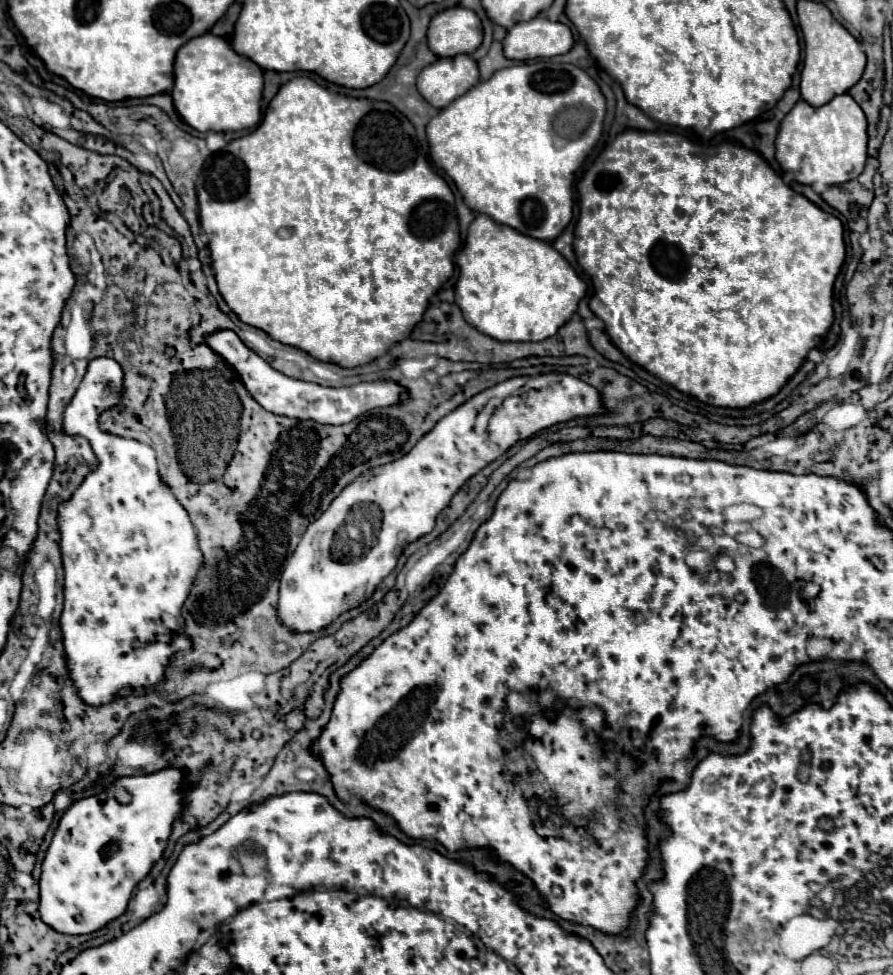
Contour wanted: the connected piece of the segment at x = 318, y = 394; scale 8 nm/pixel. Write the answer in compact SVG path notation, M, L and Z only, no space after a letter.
M233 331L213 333L207 339L207 343L211 345L213 351L217 351L239 373L247 391L251 393L251 397L255 401L259 401L261 407L265 407L267 411L283 413L287 417L295 417L295 419L313 419L313 421L323 421L323 423L329 423L329 425L343 425L343 423L359 417L359 413L365 413L365 411L371 411L371 409L383 407L383 405L395 405L395 401L399 401L399 393L403 391L393 381L357 383L357 385L351 385L351 387L335 389L335 387L321 387L321 385L315 385L315 383L291 379L291 377L275 371L255 351L245 347Z

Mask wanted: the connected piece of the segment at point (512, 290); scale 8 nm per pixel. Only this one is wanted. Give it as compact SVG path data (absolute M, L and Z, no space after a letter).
M477 215L473 219L455 263L459 267L455 303L463 309L463 317L467 317L469 325L475 325L475 329L497 341L543 341L555 335L557 329L577 311L577 303L587 291L587 285L551 243L527 237L507 225L499 225L489 215Z

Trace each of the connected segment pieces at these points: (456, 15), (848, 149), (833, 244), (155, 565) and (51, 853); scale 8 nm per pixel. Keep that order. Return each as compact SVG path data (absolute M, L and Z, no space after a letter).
M451 7L437 13L429 23L427 43L437 57L473 53L481 45L481 41L481 21L471 9Z
M847 93L833 97L829 103L821 105L821 107L813 107L801 99L795 103L795 107L781 121L779 133L775 139L775 149L777 149L775 159L779 161L781 169L787 173L793 173L795 181L801 185L847 183L863 173L863 167L867 161L867 119L865 119L865 113L855 103L855 99Z
M625 129L607 145L593 165L583 171L577 183L577 193L579 219L575 225L575 255L583 271L587 271L593 281L595 293L589 301L589 309L605 323L611 343L633 363L641 365L661 381L673 385L681 393L697 397L707 405L743 409L773 397L801 367L809 349L821 345L833 323L833 281L845 261L843 223L785 185L759 153L731 143L715 147L697 145L671 131L649 133Z
M97 357L89 363L77 393L63 413L65 431L87 437L99 459L99 467L89 473L73 497L59 507L65 569L61 631L71 679L83 701L89 705L113 701L115 693L123 687L131 687L139 695L145 693L145 689L155 687L163 679L171 655L177 649L187 649L191 645L185 635L171 633L163 627L161 613L179 613L179 605L183 605L187 589L191 589L191 581L203 563L187 511L159 481L155 451L137 439L123 439L99 429L99 415L119 403L119 391L123 391L121 365L111 357Z
M165 767L149 775L119 777L117 783L131 793L129 805L99 793L75 801L65 811L41 867L38 913L43 923L59 933L83 935L123 915L135 885L161 859L173 823L183 817L185 777L185 769L179 767Z

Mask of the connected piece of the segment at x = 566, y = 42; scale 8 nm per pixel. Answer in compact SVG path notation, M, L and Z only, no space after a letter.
M545 15L513 25L503 39L503 55L515 61L563 55L573 47L571 29L553 23Z

